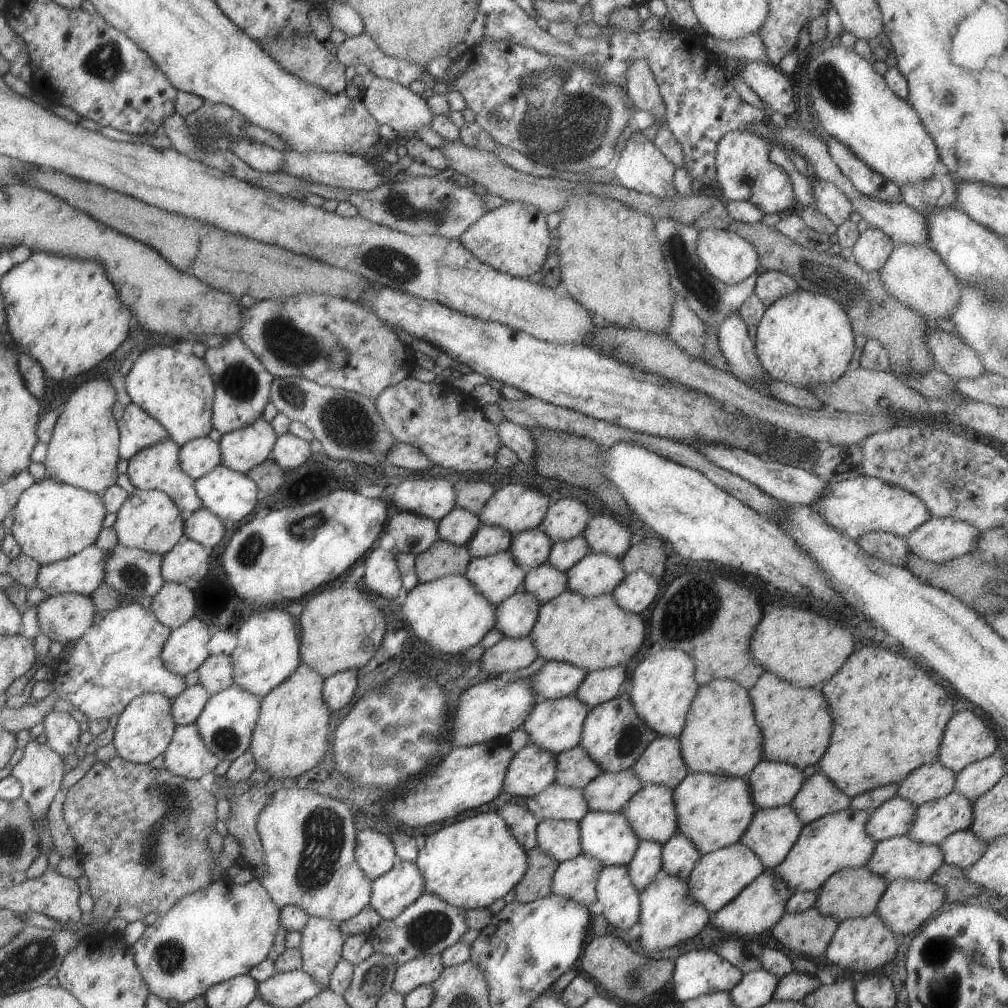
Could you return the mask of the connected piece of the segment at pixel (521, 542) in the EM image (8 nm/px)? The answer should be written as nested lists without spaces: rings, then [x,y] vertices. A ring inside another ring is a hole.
[[[538,527],[515,535],[509,551],[513,559],[527,571],[547,562],[552,545],[544,529]]]

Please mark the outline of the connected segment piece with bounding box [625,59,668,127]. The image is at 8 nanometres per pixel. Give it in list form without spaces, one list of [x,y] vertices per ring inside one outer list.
[[[646,59],[635,60],[629,66],[625,88],[628,98],[638,111],[650,112],[656,121],[667,127],[667,108]]]

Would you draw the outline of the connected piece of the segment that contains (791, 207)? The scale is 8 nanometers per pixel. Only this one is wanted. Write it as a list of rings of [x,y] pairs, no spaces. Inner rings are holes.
[[[747,130],[726,133],[717,144],[717,181],[725,201],[746,201],[766,215],[792,214],[799,210],[790,175],[770,158],[771,144]]]

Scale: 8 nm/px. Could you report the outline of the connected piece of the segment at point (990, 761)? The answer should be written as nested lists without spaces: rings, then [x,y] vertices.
[[[999,753],[970,763],[957,773],[955,789],[973,802],[1004,776],[1003,766]]]

